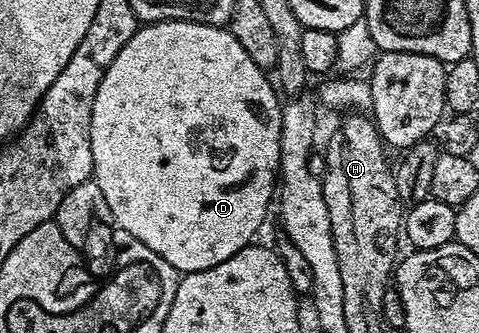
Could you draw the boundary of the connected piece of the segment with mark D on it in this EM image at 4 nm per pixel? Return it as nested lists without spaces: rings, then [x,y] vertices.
[[[153,21],[144,24],[133,35],[133,39],[129,39],[129,43],[117,51],[117,59],[109,63],[109,71],[105,71],[101,87],[97,87],[97,99],[93,99],[93,119],[89,127],[93,147],[93,180],[97,187],[101,187],[101,195],[105,195],[110,220],[115,220],[114,224],[133,235],[133,239],[141,239],[149,251],[157,251],[157,255],[161,255],[161,259],[165,259],[165,263],[172,265],[180,274],[205,271],[237,255],[237,251],[256,240],[255,232],[262,227],[267,208],[270,205],[272,208],[279,176],[283,105],[272,78],[270,81],[267,77],[270,76],[264,69],[249,59],[245,47],[237,43],[230,28],[192,21]]]

